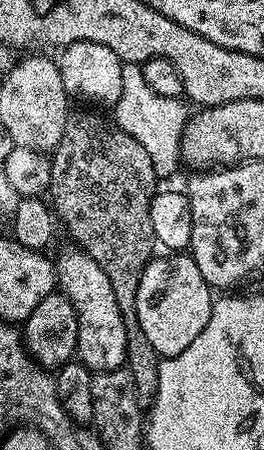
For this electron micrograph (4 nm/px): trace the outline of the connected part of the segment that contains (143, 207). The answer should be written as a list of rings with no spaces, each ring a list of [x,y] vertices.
[[[70,112],[67,127],[63,127],[63,139],[59,139],[56,149],[51,154],[51,183],[47,190],[51,208],[59,222],[60,228],[69,232],[69,237],[76,248],[81,249],[103,270],[115,291],[115,299],[119,303],[119,311],[123,315],[123,327],[127,331],[127,351],[124,368],[131,371],[131,379],[135,383],[137,401],[142,407],[153,403],[153,395],[157,391],[157,372],[161,361],[150,340],[140,330],[136,317],[136,292],[139,279],[150,258],[154,256],[155,242],[151,227],[151,199],[158,192],[159,178],[155,167],[151,167],[151,155],[127,131],[123,131],[112,120],[104,121],[97,113]]]

